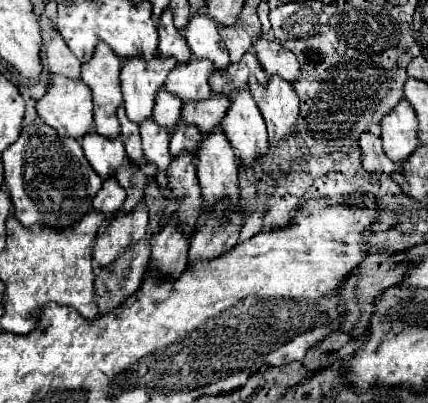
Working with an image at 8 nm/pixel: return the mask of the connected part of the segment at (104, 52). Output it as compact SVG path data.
M97 47L93 59L81 67L81 79L93 93L95 105L95 129L107 139L119 137L117 109L123 105L123 93L119 83L121 59L113 55L111 47Z

